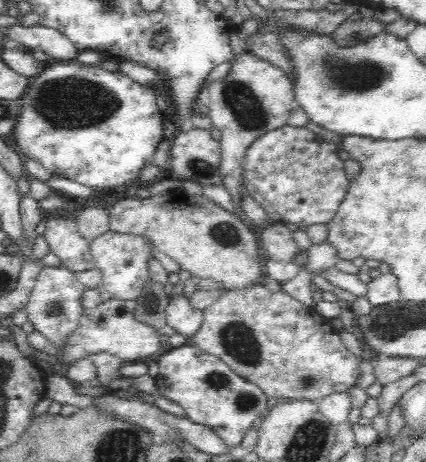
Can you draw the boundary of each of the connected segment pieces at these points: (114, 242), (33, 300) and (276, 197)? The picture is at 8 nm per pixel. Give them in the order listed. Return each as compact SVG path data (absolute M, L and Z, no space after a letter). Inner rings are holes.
M108 230L90 243L90 252L95 267L102 273L102 288L111 299L136 301L144 286L151 281L148 260L156 248L144 236L129 235Z
M62 264L59 267L44 265L38 273L26 309L28 309L28 321L34 325L34 330L38 330L47 338L50 345L60 346L70 332L76 328L80 313L84 310L80 302L84 289L76 273L68 270Z
M284 125L265 132L246 149L243 186L274 223L312 226L328 224L342 205L350 186L344 161L338 151L341 141L330 142L296 125Z

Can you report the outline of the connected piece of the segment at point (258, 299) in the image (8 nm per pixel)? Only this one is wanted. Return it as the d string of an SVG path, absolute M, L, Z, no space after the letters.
M262 284L252 286L252 288L244 288L244 290L222 291L218 300L203 310L203 323L193 338L189 339L189 343L199 348L202 352L216 356L216 358L225 362L232 369L232 372L235 372L238 376L252 381L252 384L260 388L260 391L262 391L267 398L274 398L274 396L276 396L276 398L288 398L288 401L310 400L316 402L330 394L334 394L334 392L346 392L350 388L353 388L354 385L356 385L356 377L359 374L358 365L360 359L346 349L340 339L339 333L332 329L329 319L316 312L314 307L302 304L300 301L292 298L288 293L284 292L284 290L278 292L270 291Z

